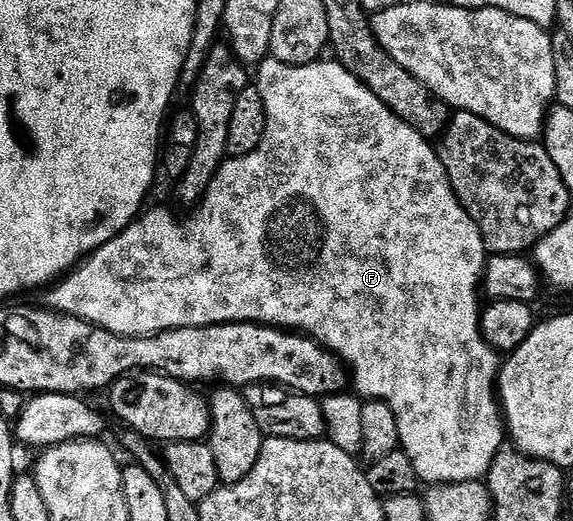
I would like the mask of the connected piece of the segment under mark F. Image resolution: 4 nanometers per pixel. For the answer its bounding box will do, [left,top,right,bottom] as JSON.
[48,59,507,486]

